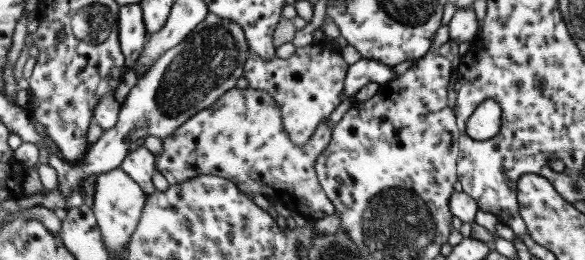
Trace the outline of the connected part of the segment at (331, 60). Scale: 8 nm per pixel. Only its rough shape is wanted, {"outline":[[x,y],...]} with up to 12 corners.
{"outline":[[311,44],[287,59],[251,52],[249,87],[281,105],[304,146],[346,98],[341,54]]}

